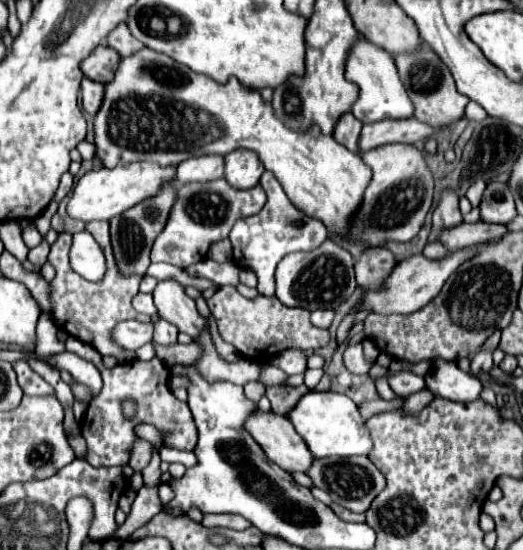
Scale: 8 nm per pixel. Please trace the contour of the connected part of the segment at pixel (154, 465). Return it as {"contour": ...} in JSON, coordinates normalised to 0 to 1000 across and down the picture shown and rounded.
{"contour":[[[293,822],[293,836],[289,844],[270,858],[273,862],[273,873],[277,873],[277,884],[304,884],[304,865],[308,865],[308,851],[304,851],[308,836],[304,836],[304,825]]]}

